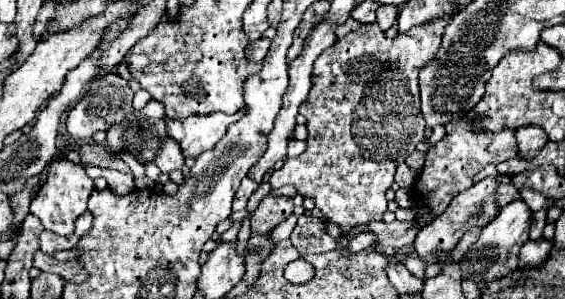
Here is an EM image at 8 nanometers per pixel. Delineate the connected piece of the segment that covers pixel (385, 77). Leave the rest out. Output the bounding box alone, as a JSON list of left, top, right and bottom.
[268,21,448,235]

